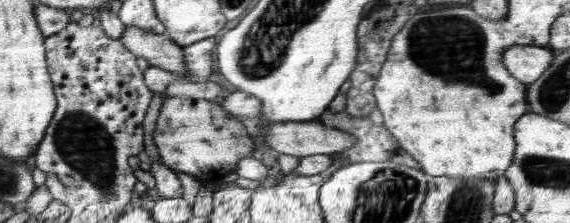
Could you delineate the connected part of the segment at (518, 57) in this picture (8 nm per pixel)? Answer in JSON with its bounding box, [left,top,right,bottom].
[502,45,554,85]

